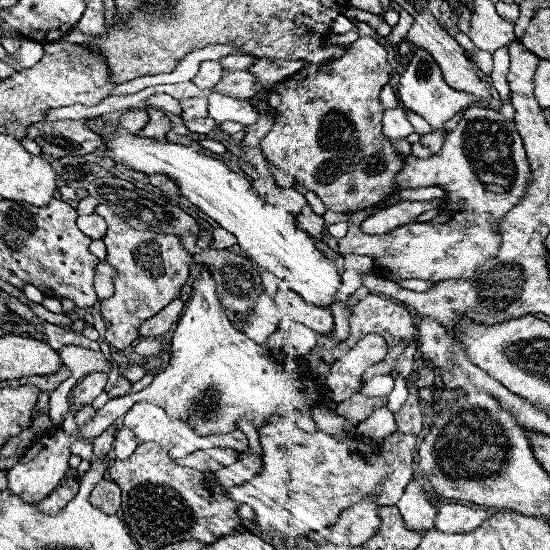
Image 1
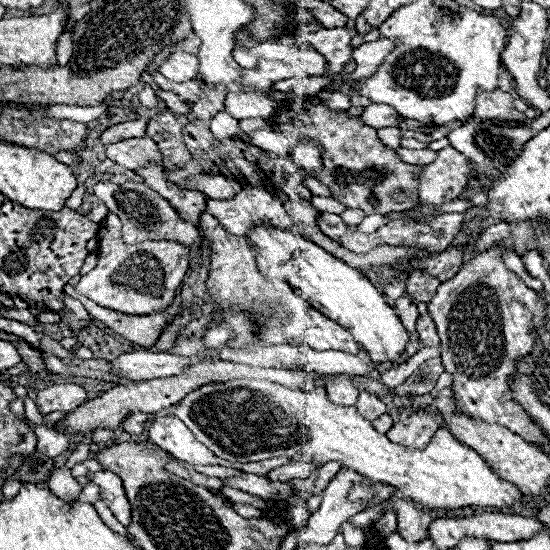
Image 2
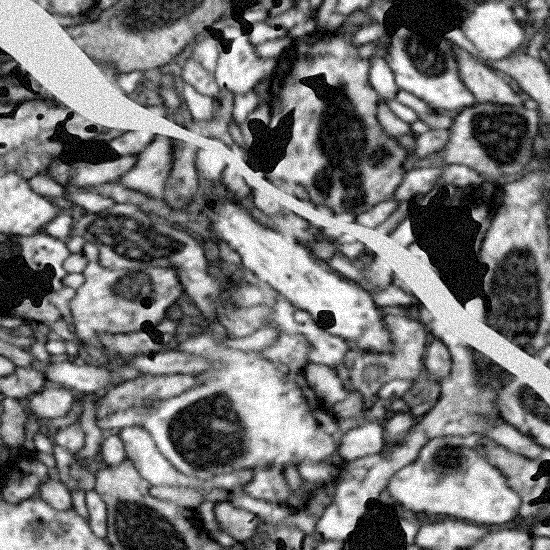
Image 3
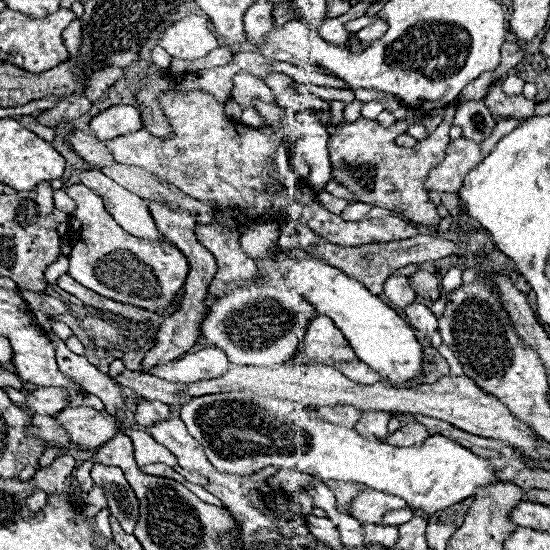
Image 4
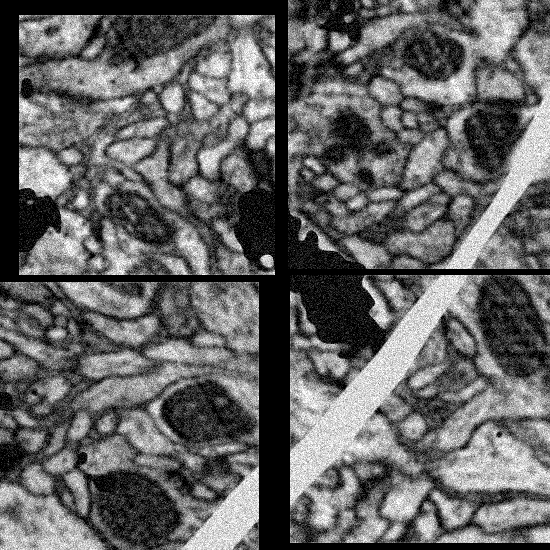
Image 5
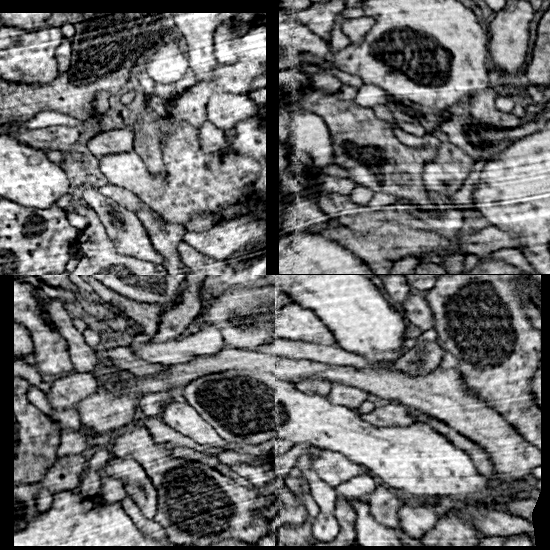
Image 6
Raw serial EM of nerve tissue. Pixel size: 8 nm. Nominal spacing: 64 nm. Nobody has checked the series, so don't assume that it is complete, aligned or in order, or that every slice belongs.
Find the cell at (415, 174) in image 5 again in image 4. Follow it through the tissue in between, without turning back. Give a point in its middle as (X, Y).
(462, 157)

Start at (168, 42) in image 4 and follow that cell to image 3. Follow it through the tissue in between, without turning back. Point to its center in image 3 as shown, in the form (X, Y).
(208, 52)

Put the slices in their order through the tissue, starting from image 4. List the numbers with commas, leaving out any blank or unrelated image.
4, 6, 2, 5, 3, 1

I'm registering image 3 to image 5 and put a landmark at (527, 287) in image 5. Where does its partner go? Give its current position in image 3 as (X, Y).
(537, 271)

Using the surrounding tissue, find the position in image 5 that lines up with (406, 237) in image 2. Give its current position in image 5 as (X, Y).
(394, 215)

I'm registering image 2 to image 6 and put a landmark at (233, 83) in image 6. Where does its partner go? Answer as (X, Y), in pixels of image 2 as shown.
(253, 82)

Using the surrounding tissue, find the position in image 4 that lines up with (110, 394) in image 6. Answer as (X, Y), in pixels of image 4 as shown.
(101, 404)

